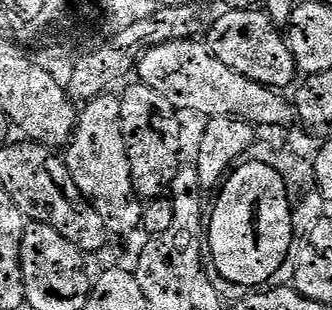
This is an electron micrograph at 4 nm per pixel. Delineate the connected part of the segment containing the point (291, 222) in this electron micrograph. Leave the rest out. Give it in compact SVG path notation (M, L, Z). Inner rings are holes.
M238 165L234 171L228 173L225 181L222 183L221 189L223 191L219 194L219 199L215 202L215 211L210 211L209 214L209 258L213 263L215 261L215 266L219 269L219 274L227 282L232 282L235 286L251 286L247 288L263 288L268 285L267 282L279 269L283 266L283 261L287 258L287 253L291 250L291 241L295 238L295 233L297 233L297 227L295 224L295 219L293 217L293 203L291 197L287 194L287 183L283 180L283 175L278 174L273 167L266 166L247 166L247 169L242 168Z

